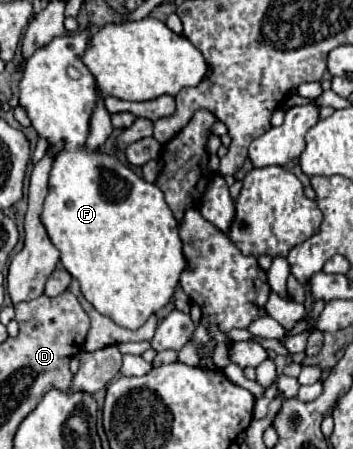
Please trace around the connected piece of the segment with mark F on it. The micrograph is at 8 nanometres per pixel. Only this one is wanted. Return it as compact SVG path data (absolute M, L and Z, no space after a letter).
M87 31L53 37L51 43L39 47L25 63L23 79L19 85L19 103L27 109L31 125L37 129L39 137L45 137L49 145L65 141L63 151L55 157L49 195L43 205L41 221L49 233L49 239L61 253L63 267L81 285L83 297L101 313L111 317L117 325L125 329L139 329L151 313L163 309L175 289L179 287L179 277L187 267L183 255L183 243L179 239L179 225L165 203L165 195L155 183L147 183L135 175L129 167L121 165L117 157L99 151L87 151L85 139L89 131L89 117L97 103L95 77L81 61L87 49Z

